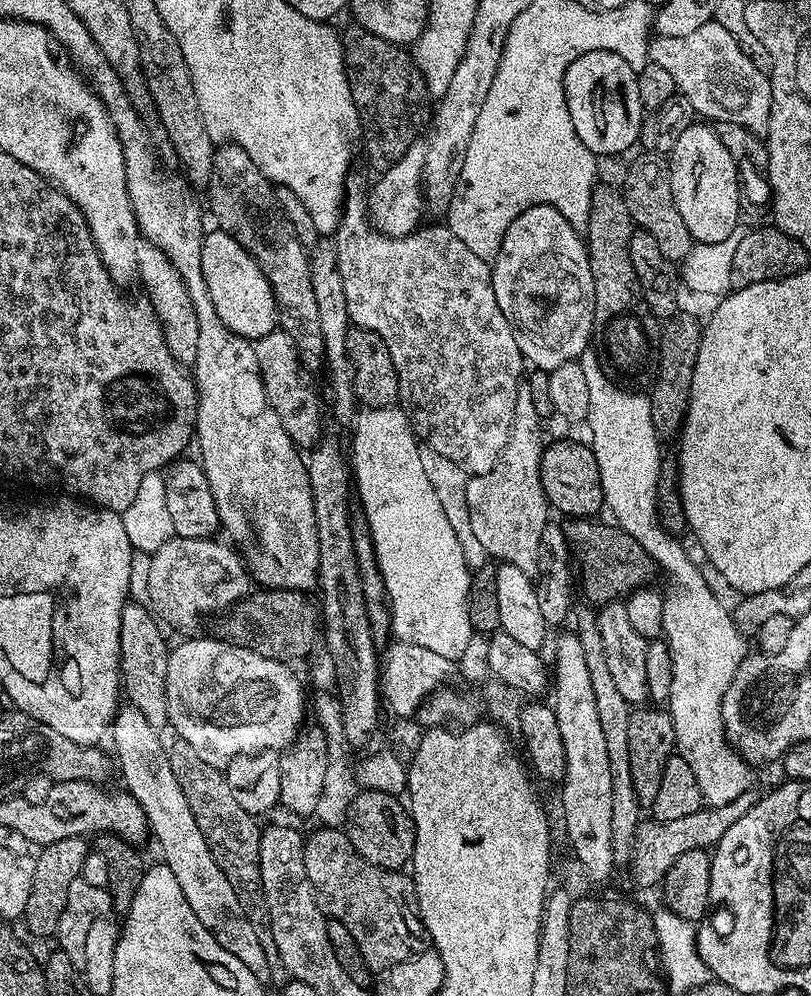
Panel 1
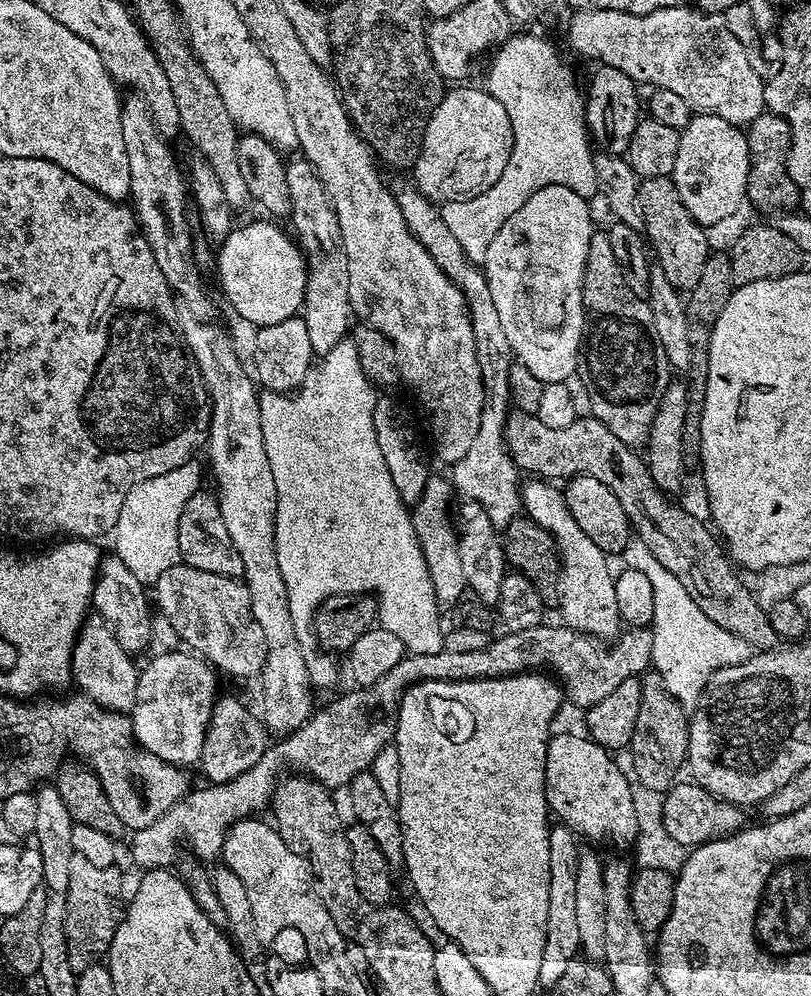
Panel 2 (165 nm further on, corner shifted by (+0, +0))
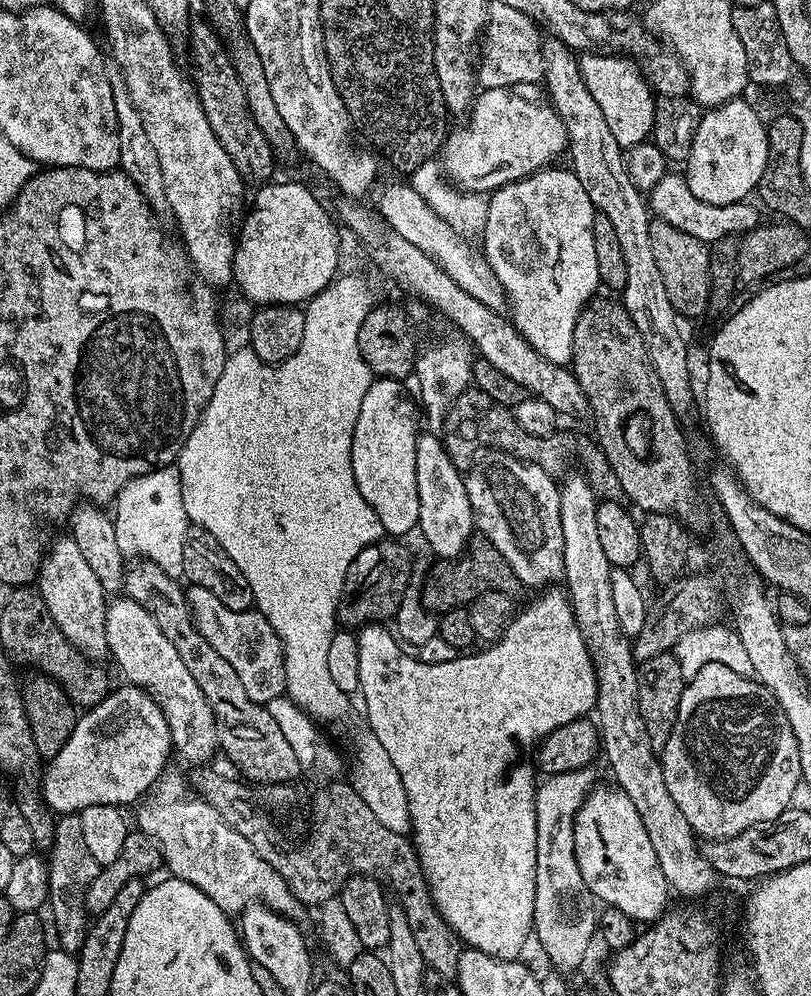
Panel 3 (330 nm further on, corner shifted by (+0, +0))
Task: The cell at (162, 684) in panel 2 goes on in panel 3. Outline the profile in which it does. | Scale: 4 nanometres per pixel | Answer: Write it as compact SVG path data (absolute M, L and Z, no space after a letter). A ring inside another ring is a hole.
M123 686L109 691L105 700L87 709L77 719L70 738L58 750L58 754L47 761L42 776L42 800L52 814L78 814L86 806L114 804L135 805L151 788L157 777L166 770L168 755L173 755L172 735L164 711L143 688Z

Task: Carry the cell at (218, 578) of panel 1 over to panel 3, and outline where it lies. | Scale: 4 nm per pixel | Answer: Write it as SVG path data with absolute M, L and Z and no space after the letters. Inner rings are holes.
M197 584L191 585L186 592L188 605L192 611L192 620L196 629L234 666L238 679L242 682L246 694L259 704L267 704L272 698L285 695L286 670L284 669L284 645L281 644L278 634L270 626L270 622L258 610L235 612L226 610L210 590Z

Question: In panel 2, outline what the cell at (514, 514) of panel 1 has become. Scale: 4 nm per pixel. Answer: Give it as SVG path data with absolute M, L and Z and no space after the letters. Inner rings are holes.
M408 186L401 192L395 193L396 202L402 212L402 218L406 226L413 234L416 240L429 254L438 262L438 266L444 271L453 282L460 287L464 300L468 304L468 316L472 320L472 329L476 339L476 353L478 354L478 364L480 366L480 377L484 380L484 410L480 413L480 425L476 435L470 442L470 450L457 462L451 465L450 483L457 497L465 501L482 506L486 510L486 518L498 529L504 530L508 527L513 519L518 516L522 508L522 477L521 469L517 467L516 461L512 459L508 446L504 442L504 426L506 423L506 411L504 412L504 403L512 396L512 380L508 377L508 367L514 364L512 347L510 342L506 342L506 330L502 330L502 321L498 318L498 310L494 310L494 298L490 298L490 286L486 282L483 271L472 261L466 258L462 246L458 246L458 241L454 239L454 234L450 234L450 229L446 227L446 222L440 216L440 208L428 200L422 193L417 191L414 186Z

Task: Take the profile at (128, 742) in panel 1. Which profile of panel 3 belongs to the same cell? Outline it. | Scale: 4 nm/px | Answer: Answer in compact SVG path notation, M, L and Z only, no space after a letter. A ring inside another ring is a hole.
M64 536L49 545L38 566L36 588L55 625L75 648L95 660L107 655L105 610L108 598L97 574L87 565L82 550L70 536Z

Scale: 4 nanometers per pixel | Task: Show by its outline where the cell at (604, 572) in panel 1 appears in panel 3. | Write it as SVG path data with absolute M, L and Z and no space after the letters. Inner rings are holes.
M473 535L465 552L456 560L441 560L428 572L424 584L421 583L421 600L427 611L443 614L452 608L467 607L476 597L488 591L500 591L508 597L517 597L524 587L513 572L505 570L504 560L500 558L494 544L484 535Z

